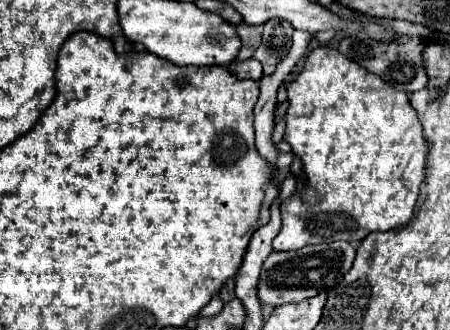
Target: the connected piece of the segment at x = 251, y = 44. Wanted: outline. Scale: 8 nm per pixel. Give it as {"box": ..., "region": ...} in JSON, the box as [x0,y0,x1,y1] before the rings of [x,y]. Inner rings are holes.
{"box":[237,25,261,61],"region":[[[239,25],[237,27],[237,33],[239,33],[239,37],[241,37],[241,41],[243,41],[243,47],[241,47],[241,51],[239,51],[239,61],[245,61],[245,59],[249,59],[249,57],[253,57],[253,51],[259,47],[259,43],[261,43],[261,27],[251,27],[251,25]]]}

